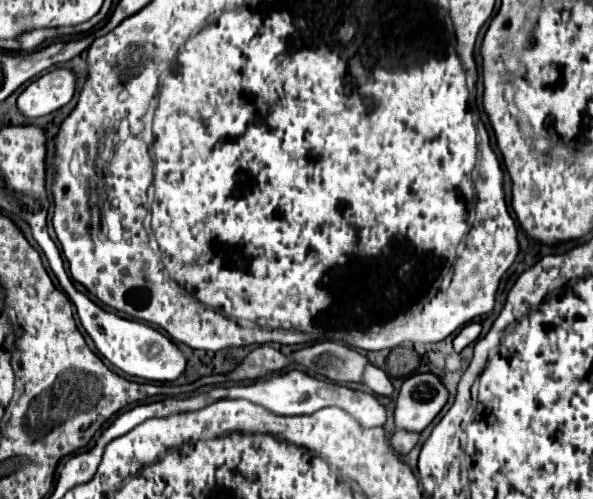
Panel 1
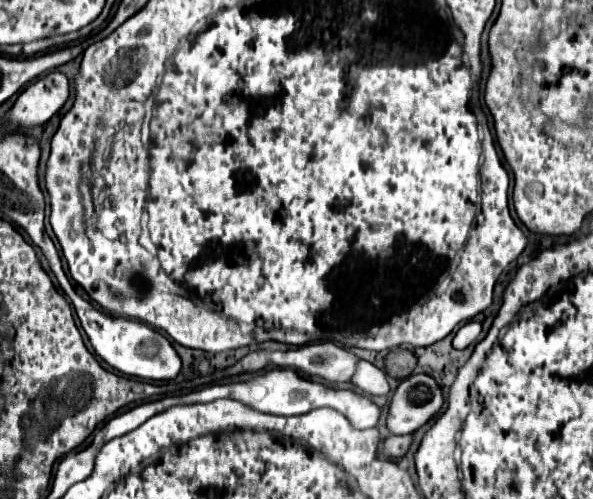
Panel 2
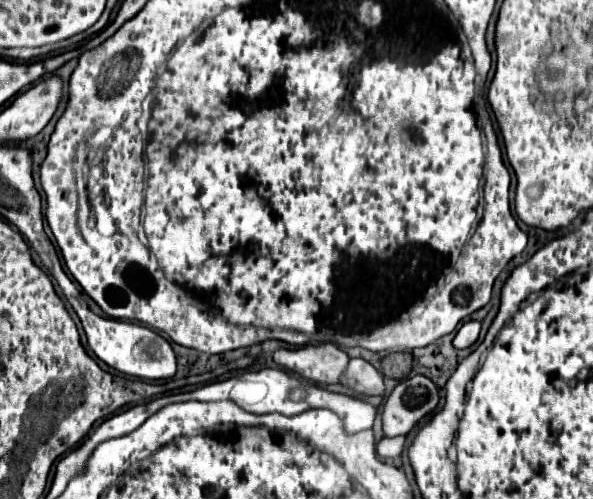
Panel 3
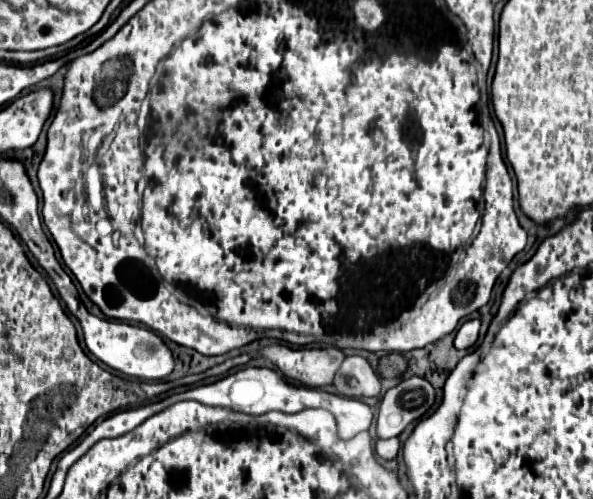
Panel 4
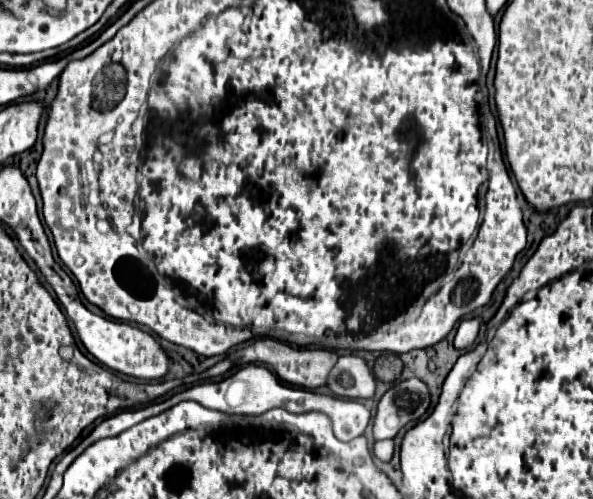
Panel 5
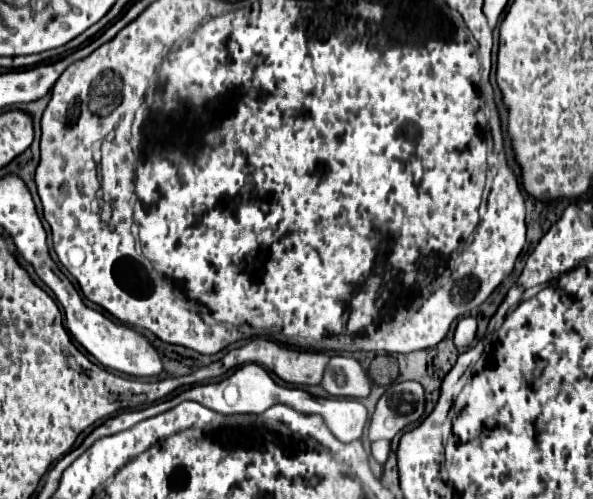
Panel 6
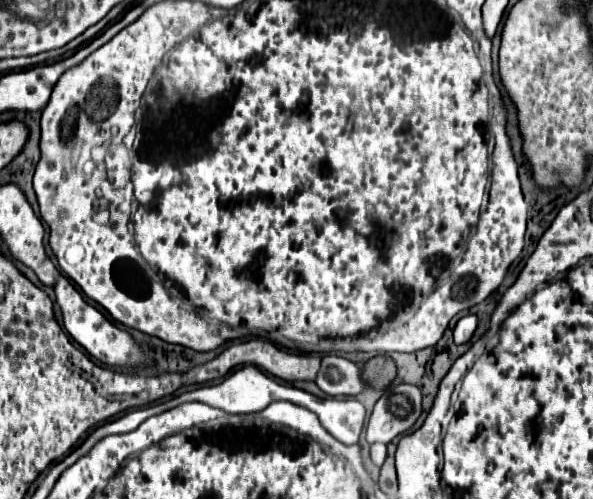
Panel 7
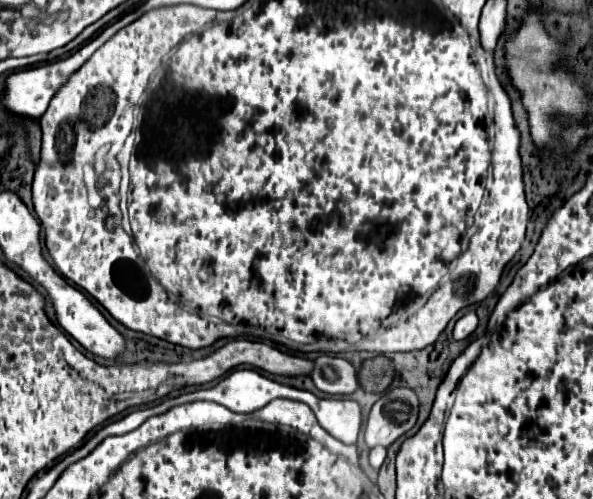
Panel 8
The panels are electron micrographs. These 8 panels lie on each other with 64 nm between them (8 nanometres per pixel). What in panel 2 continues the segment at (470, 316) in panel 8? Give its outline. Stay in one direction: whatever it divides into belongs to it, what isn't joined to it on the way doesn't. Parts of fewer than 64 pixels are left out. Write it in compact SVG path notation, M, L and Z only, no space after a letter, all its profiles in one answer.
M466 322L454 336L454 348L456 350L464 350L466 346L474 344L480 336L480 322Z

